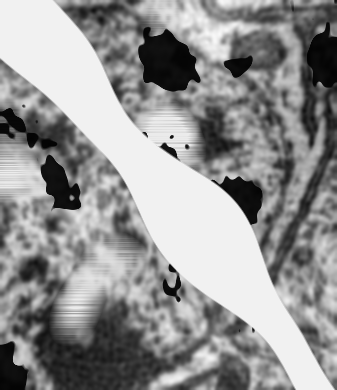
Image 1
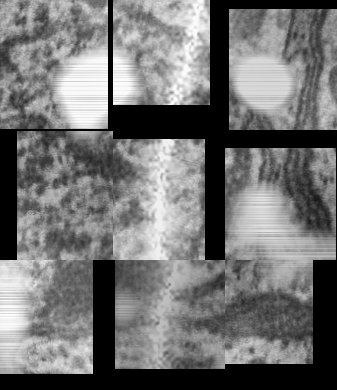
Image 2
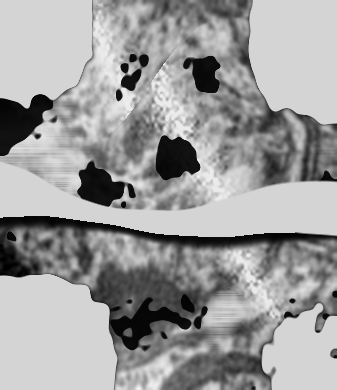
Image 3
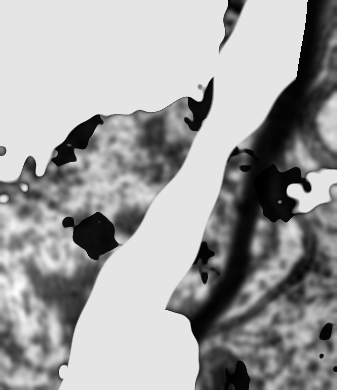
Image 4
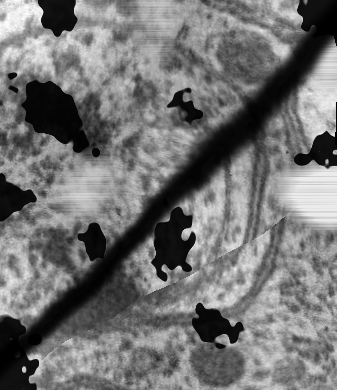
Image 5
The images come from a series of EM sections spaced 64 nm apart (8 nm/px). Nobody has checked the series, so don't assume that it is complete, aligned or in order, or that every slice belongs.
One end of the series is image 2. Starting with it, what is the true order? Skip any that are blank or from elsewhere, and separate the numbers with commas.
2, 3, 5, 1, 4

